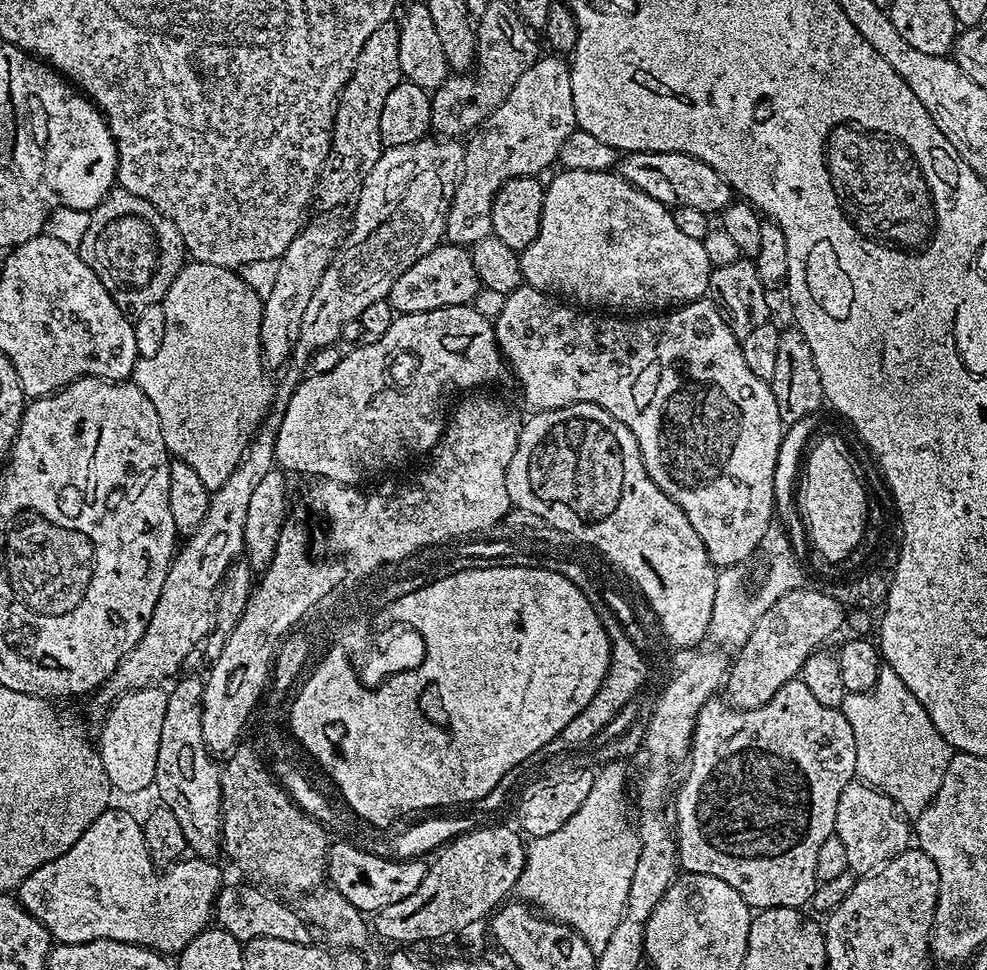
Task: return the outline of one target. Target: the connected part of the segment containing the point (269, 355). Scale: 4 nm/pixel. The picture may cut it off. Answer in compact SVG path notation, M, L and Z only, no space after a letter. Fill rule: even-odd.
M322 215L324 216L303 225L294 241L290 242L290 246L277 260L277 272L272 289L263 297L259 344L261 356L269 369L276 368L284 362L286 364L291 357L296 335L301 329L303 312L339 245L342 227L328 217L331 215Z

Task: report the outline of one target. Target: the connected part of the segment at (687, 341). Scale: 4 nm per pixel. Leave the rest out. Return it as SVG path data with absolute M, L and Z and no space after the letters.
M701 298L683 306L673 307L663 314L644 314L639 318L621 318L616 314L600 314L600 354L582 356L582 358L588 358L588 360L600 358L600 400L597 405L602 406L614 418L618 418L618 422L622 422L632 431L651 480L690 518L690 524L694 526L694 530L698 530L698 538L702 538L712 563L722 568L743 565L743 560L763 542L772 520L774 524L776 498L774 470L786 425L778 414L778 402L772 393L771 383L762 378L754 378L754 373L746 366L746 358L742 358L740 341L736 339L730 326L726 326L720 309L711 299Z

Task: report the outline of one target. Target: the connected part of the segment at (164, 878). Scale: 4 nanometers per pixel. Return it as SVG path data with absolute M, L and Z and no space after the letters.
M109 808L102 814L98 814L98 818L94 818L94 822L90 822L90 826L82 834L82 838L78 838L78 842L74 842L74 846L70 846L70 850L66 850L66 854L62 854L58 858L54 858L50 862L46 862L42 866L38 866L23 880L18 889L18 899L23 908L25 908L32 916L38 918L42 922L42 926L46 926L48 935L52 937L56 944L77 944L78 942L90 942L91 940L117 940L118 942L130 942L131 944L143 944L145 948L151 948L161 954L178 954L198 935L209 927L210 921L214 916L214 905L216 895L220 893L222 887L222 879L220 880L220 868L208 858L181 858L175 862L169 863L165 872L159 872L157 861L153 860L152 855L148 853L146 846L146 838L142 824L124 813L120 809Z

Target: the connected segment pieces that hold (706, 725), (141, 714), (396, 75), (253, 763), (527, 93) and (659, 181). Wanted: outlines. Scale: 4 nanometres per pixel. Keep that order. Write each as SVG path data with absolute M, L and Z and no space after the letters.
M798 678L787 681L781 686L776 694L765 705L758 706L757 709L746 709L744 711L733 710L723 699L711 698L702 706L700 713L697 714L696 728L693 730L691 751L686 757L686 765L688 764L688 773L684 776L684 781L674 792L674 800L676 796L676 822L674 820L674 833L676 837L676 851L679 853L679 867L684 872L693 872L694 874L710 874L714 878L722 878L722 882L726 882L729 886L734 886L734 890L738 890L738 894L742 894L742 898L748 903L749 908L753 910L763 910L766 908L798 908L803 909L805 905L811 901L814 890L818 883L816 879L816 867L818 866L818 850L822 847L822 842L826 842L826 838L833 836L836 830L836 815L838 814L838 798L842 798L842 790L846 785L853 783L856 776L856 747L854 746L854 730L850 730L850 722L846 722L844 713L839 708L831 708L830 706L822 706L822 702L818 702L818 698L814 698L814 694L810 694L810 689Z
M148 685L145 688L133 688L116 699L105 711L100 740L98 736L98 751L103 769L113 788L123 791L135 791L155 781L157 770L158 744L161 741L163 719L166 716L166 702L169 691L161 685Z
M395 19L382 22L370 38L362 45L362 54L358 54L358 62L354 62L354 70L346 82L346 86L340 92L336 100L336 116L332 120L332 150L329 152L326 162L322 166L320 176L316 180L314 193L315 203L321 204L322 209L336 208L353 199L356 193L364 185L366 174L374 170L374 162L378 162L382 145L380 142L380 123L382 122L382 106L386 106L386 94L394 90L402 82L400 63L398 62L398 38L400 37L400 25Z
M239 748L227 757L228 761L223 761L220 770L223 851L244 872L253 872L296 892L311 893L326 880L329 833L321 821L292 800L283 785L277 783L269 765L256 757L254 749Z
M556 54L541 55L540 59L534 62L534 66L530 66L530 70L526 70L526 74L522 74L522 78L514 82L514 90L510 90L506 102L502 102L502 106L498 106L498 110L494 110L494 114L490 114L479 129L471 133L464 149L464 167L458 177L456 193L448 205L448 217L444 227L447 243L473 246L493 235L492 204L500 188L517 176L536 176L543 168L550 167L552 163L555 165L566 138L570 138L570 134L576 129L569 61Z
M630 152L619 157L619 175L629 184L644 192L645 197L657 200L675 210L682 206L694 206L709 214L718 214L734 199L732 187L714 166L706 166L698 158L681 152Z

